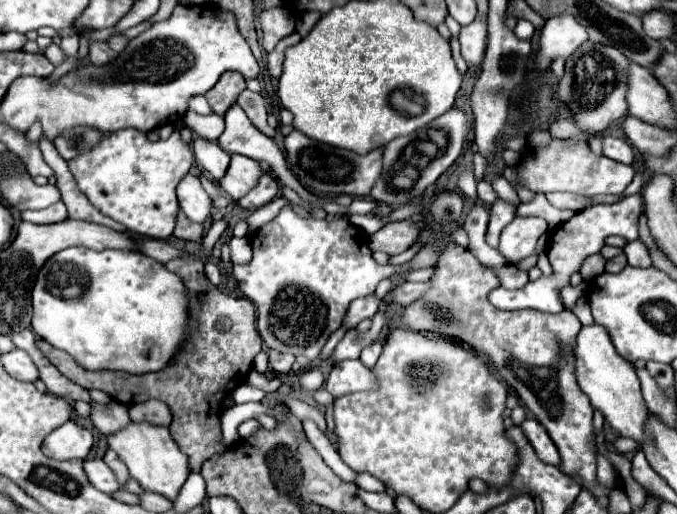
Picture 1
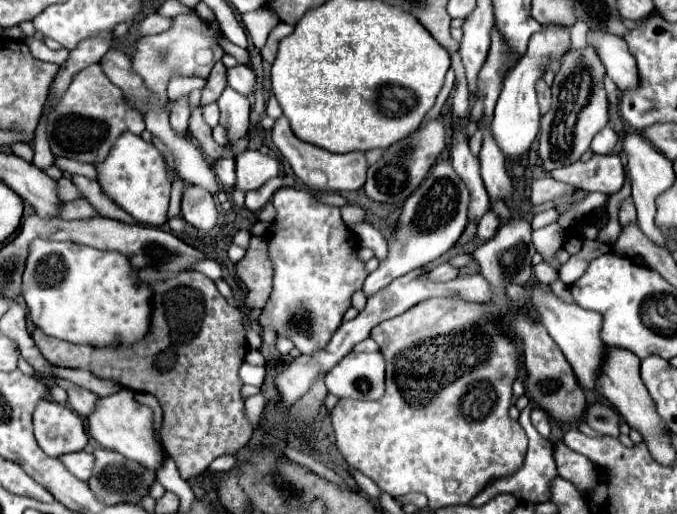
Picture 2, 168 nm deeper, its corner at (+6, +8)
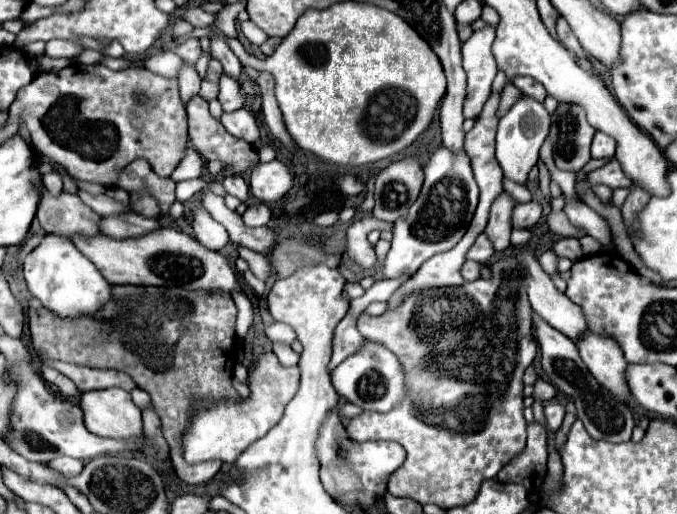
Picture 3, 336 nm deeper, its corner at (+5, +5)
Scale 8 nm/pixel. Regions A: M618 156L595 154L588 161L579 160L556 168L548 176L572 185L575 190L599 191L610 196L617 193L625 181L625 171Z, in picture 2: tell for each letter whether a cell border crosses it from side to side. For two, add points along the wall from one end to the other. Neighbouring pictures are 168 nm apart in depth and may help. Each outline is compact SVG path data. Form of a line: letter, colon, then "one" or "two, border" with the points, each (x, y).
A: one

